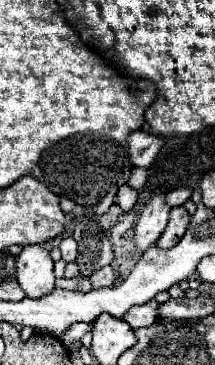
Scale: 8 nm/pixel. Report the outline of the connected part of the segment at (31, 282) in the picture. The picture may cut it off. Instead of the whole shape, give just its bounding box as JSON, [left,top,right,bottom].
[16,245,54,299]

